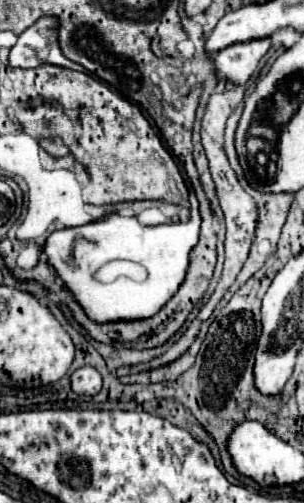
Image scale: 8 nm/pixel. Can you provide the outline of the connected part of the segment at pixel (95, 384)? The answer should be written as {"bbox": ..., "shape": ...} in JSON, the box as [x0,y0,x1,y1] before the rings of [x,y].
{"bbox":[70,365,102,395],"shape":[[[90,365],[76,369],[70,375],[70,381],[72,381],[72,391],[78,395],[96,395],[102,389],[102,375]]]}

